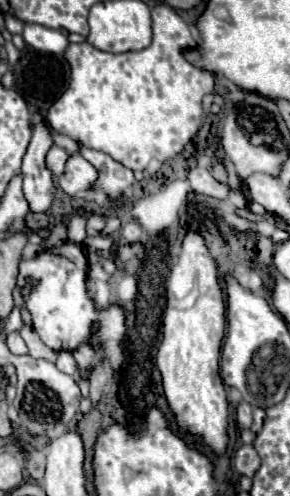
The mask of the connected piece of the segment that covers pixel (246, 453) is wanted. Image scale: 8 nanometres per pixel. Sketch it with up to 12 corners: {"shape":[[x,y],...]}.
{"shape":[[253,446],[235,454],[235,470],[253,476],[261,466]]}

